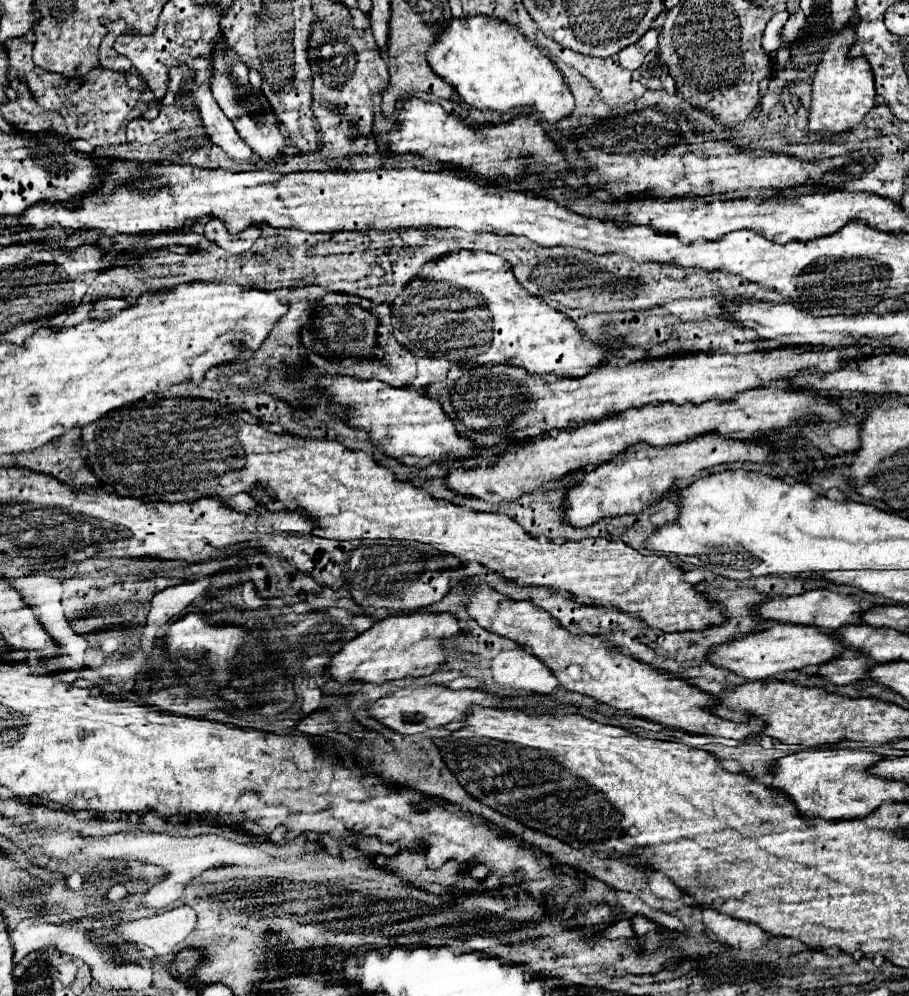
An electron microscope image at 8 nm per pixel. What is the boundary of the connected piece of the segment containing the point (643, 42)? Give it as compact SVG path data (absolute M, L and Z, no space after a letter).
M657 30L645 32L645 36L641 36L637 44L639 44L639 48L641 48L645 54L649 54L651 50L655 50L655 48L657 48Z

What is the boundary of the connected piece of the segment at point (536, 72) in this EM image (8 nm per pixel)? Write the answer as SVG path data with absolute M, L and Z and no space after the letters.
M469 16L469 18L463 18L463 20L453 18L451 24L449 24L449 28L445 30L445 34L443 34L443 36L439 38L439 42L429 50L427 62L429 62L429 66L431 66L443 80L447 80L449 84L455 86L455 90L459 92L459 96L461 96L469 106L473 106L473 108L479 108L479 110L489 108L489 110L495 110L495 112L501 112L501 114L505 114L505 112L509 112L509 110L513 110L513 108L531 108L541 120L545 120L547 124L551 124L551 128L555 128L553 124L561 122L563 118L567 118L567 116L573 112L573 104L575 104L575 102L573 102L573 94L569 92L569 86L565 84L561 72L551 64L551 60L549 60L531 40L527 40L521 32L511 30L511 28L507 26L507 22L501 22L501 20L497 20L497 18L485 18L485 16Z

